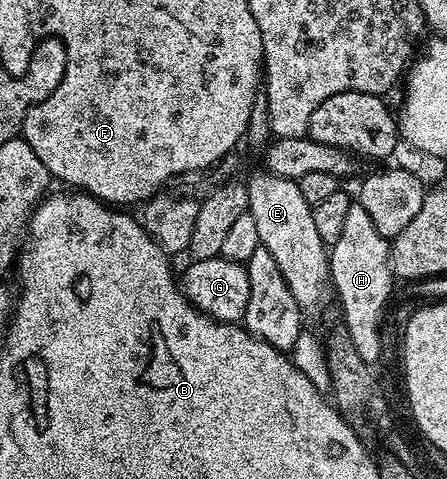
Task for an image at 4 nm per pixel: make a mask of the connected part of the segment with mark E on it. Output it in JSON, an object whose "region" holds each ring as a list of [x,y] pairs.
{"region":[[[260,170],[247,180],[249,210],[247,215],[255,218],[261,247],[271,250],[271,256],[283,273],[283,282],[291,286],[291,294],[306,317],[317,316],[324,310],[330,296],[329,253],[319,230],[315,230],[313,205],[303,198],[295,180],[276,176],[271,171]]]}

